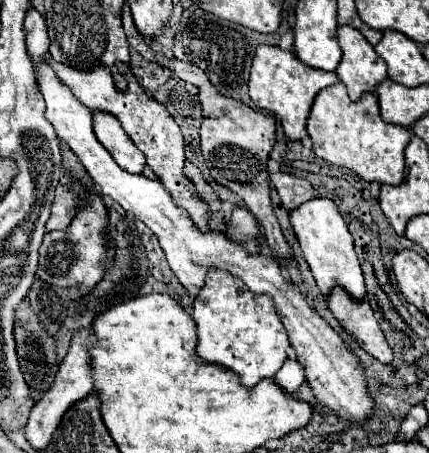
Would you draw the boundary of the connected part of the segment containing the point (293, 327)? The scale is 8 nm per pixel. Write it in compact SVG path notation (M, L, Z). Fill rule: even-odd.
M45 60L35 64L35 78L39 92L47 104L45 118L53 124L59 140L75 152L75 156L79 158L87 174L93 178L97 190L103 192L103 196L109 196L119 202L129 214L137 216L153 230L153 234L159 238L163 252L167 254L167 262L173 274L185 286L185 290L189 294L195 294L201 288L199 278L203 282L205 274L215 268L239 276L253 294L267 294L269 298L273 298L275 310L289 334L289 342L297 354L297 362L305 368L305 376L313 388L315 398L335 410L343 420L365 422L369 418L369 412L373 410L373 400L367 392L367 380L357 356L353 356L343 344L341 336L323 318L319 318L319 314L315 314L315 310L307 304L299 288L289 282L281 264L275 258L267 258L261 254L249 256L241 246L227 240L221 232L203 234L191 222L191 216L183 208L175 206L171 194L161 182L149 180L143 174L127 174L111 158L111 154L99 144L93 134L93 112L87 110L87 106L83 106L71 94L71 90L63 86L63 82L59 82L59 76L51 70L51 66L47 66Z

